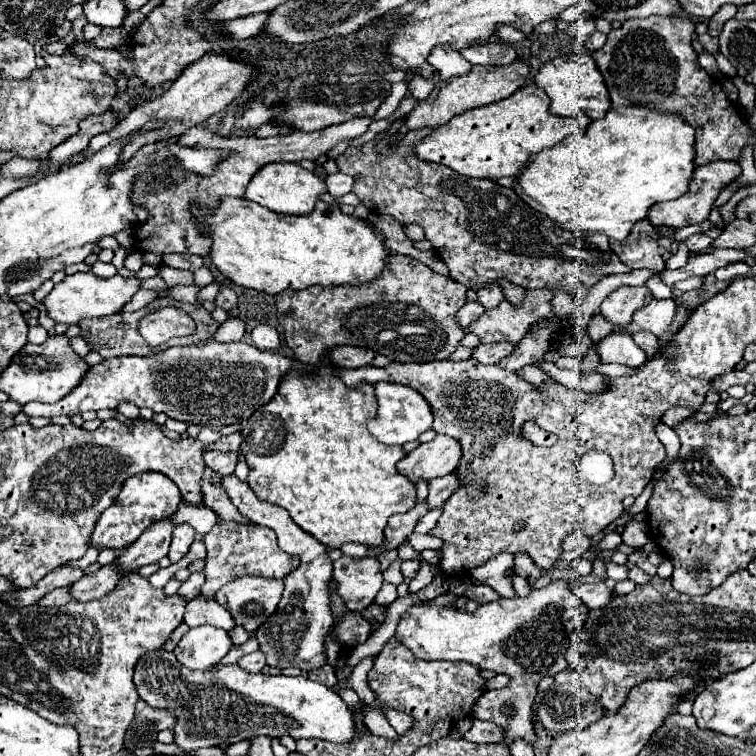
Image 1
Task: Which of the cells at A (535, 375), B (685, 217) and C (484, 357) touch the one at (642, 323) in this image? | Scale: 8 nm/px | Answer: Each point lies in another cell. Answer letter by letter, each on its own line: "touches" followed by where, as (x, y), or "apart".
A: apart
B: apart
C: apart

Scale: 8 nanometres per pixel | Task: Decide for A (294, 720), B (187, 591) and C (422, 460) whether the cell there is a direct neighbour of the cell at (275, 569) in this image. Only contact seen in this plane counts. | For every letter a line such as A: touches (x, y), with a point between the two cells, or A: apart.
A: apart
B: touches (202, 584)
C: apart

